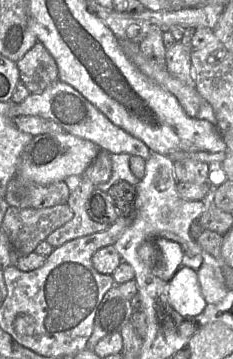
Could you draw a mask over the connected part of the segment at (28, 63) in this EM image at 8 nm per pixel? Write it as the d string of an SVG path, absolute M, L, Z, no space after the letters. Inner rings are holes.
M39 41L16 63L20 80L31 94L41 93L59 80L55 59Z

